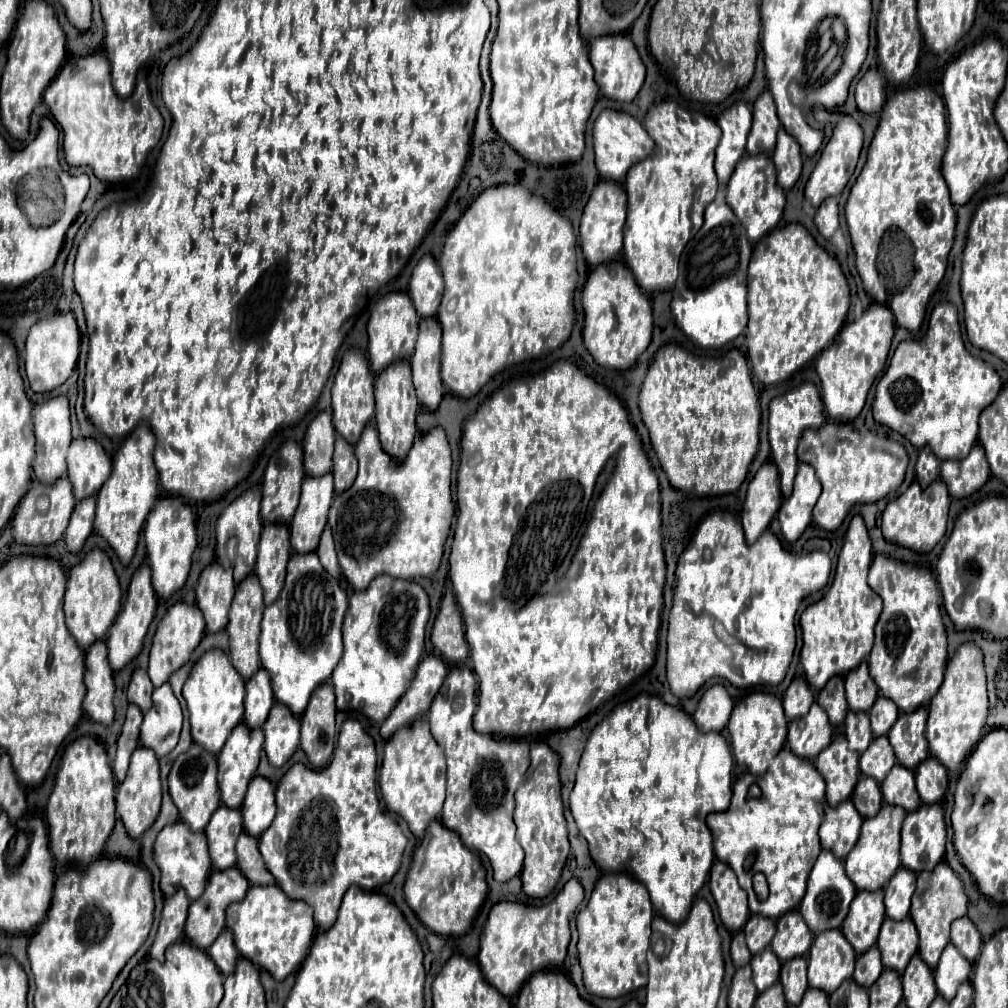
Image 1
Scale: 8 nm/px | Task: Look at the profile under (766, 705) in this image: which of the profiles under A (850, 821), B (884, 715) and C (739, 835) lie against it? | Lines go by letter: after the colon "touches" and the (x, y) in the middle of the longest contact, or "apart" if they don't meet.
A: apart
B: apart
C: touches (768, 766)

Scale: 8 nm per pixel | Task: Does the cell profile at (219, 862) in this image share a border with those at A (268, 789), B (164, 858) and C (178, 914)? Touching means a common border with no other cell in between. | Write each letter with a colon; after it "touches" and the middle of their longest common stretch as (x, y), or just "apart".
A: touches (242, 819)
B: touches (208, 850)
C: apart

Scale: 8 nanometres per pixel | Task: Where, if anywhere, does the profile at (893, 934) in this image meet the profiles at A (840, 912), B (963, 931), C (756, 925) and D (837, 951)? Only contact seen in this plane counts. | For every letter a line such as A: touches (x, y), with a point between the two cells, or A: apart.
A: apart
B: apart
C: apart
D: apart

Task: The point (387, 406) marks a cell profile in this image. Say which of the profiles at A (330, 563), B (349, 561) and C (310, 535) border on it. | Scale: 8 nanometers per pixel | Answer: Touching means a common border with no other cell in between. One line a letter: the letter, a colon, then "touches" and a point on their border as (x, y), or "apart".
A: apart
B: touches (384, 449)
C: apart

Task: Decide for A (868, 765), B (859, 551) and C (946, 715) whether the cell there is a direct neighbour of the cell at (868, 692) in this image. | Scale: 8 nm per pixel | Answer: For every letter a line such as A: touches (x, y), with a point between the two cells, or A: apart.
A: apart
B: touches (855, 667)
C: apart

